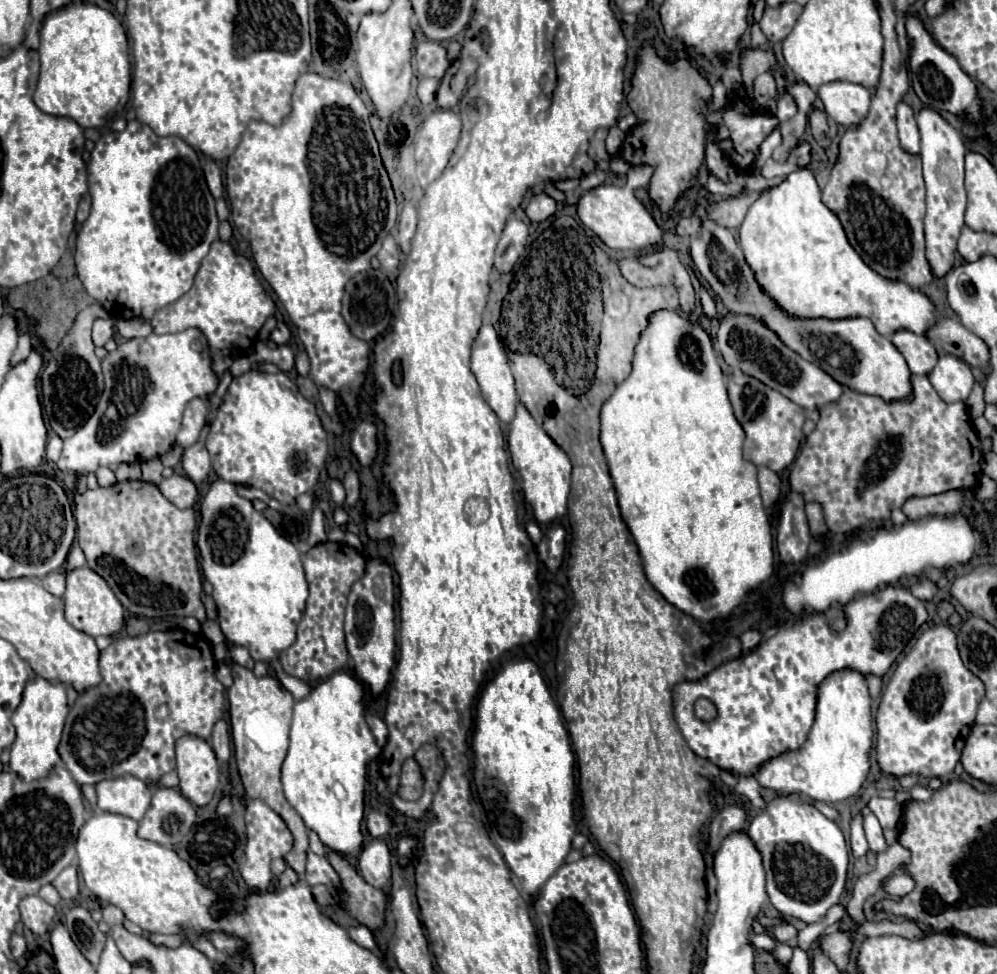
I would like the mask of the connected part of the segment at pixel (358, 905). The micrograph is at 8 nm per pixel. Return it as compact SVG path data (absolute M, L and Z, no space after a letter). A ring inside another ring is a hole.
M329 852L329 862L341 876L343 888L347 892L345 910L349 912L349 916L353 916L359 924L367 926L371 932L383 928L387 894L367 884L341 854Z

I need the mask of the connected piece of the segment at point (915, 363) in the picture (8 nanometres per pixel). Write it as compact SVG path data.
M899 330L893 334L891 342L905 356L913 374L929 374L937 364L937 352L925 336L917 336L909 330Z

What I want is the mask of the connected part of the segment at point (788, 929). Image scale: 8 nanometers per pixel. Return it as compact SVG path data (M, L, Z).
M777 926L777 928L773 928L773 938L777 942L789 942L795 936L797 936L797 928L795 926Z

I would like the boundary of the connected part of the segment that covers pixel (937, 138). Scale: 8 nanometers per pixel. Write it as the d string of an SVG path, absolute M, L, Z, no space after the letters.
M921 108L917 112L917 124L921 132L921 160L923 178L927 186L927 214L925 214L925 248L931 272L935 278L943 278L955 264L957 238L963 228L963 214L967 206L967 194L963 186L963 158L965 144L961 134L933 108Z

